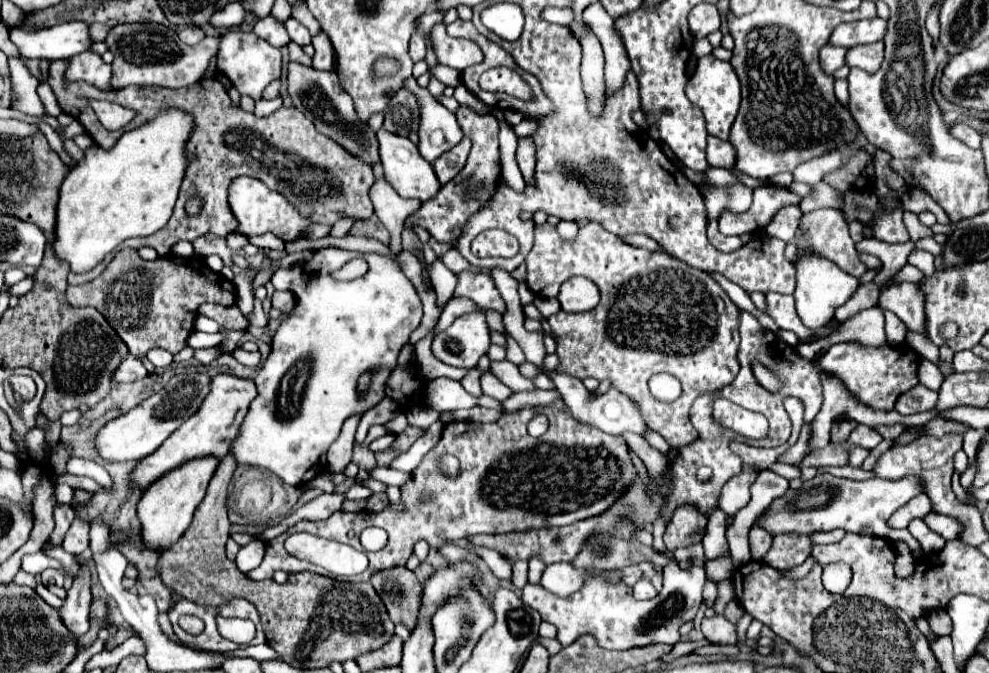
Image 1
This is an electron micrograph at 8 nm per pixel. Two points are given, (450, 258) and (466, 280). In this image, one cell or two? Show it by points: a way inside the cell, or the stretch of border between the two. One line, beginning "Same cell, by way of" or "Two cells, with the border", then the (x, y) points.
Two cells, with the border (456, 274), (459, 274), (461, 273), (461, 271), (466, 270), (473, 270), (476, 272), (490, 274)

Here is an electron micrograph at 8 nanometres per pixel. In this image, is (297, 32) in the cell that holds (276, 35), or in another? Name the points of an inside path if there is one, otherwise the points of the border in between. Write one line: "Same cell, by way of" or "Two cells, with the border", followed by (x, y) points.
Two cells, with the border (285, 24), (285, 29), (287, 30), (289, 37), (291, 38), (291, 42)

